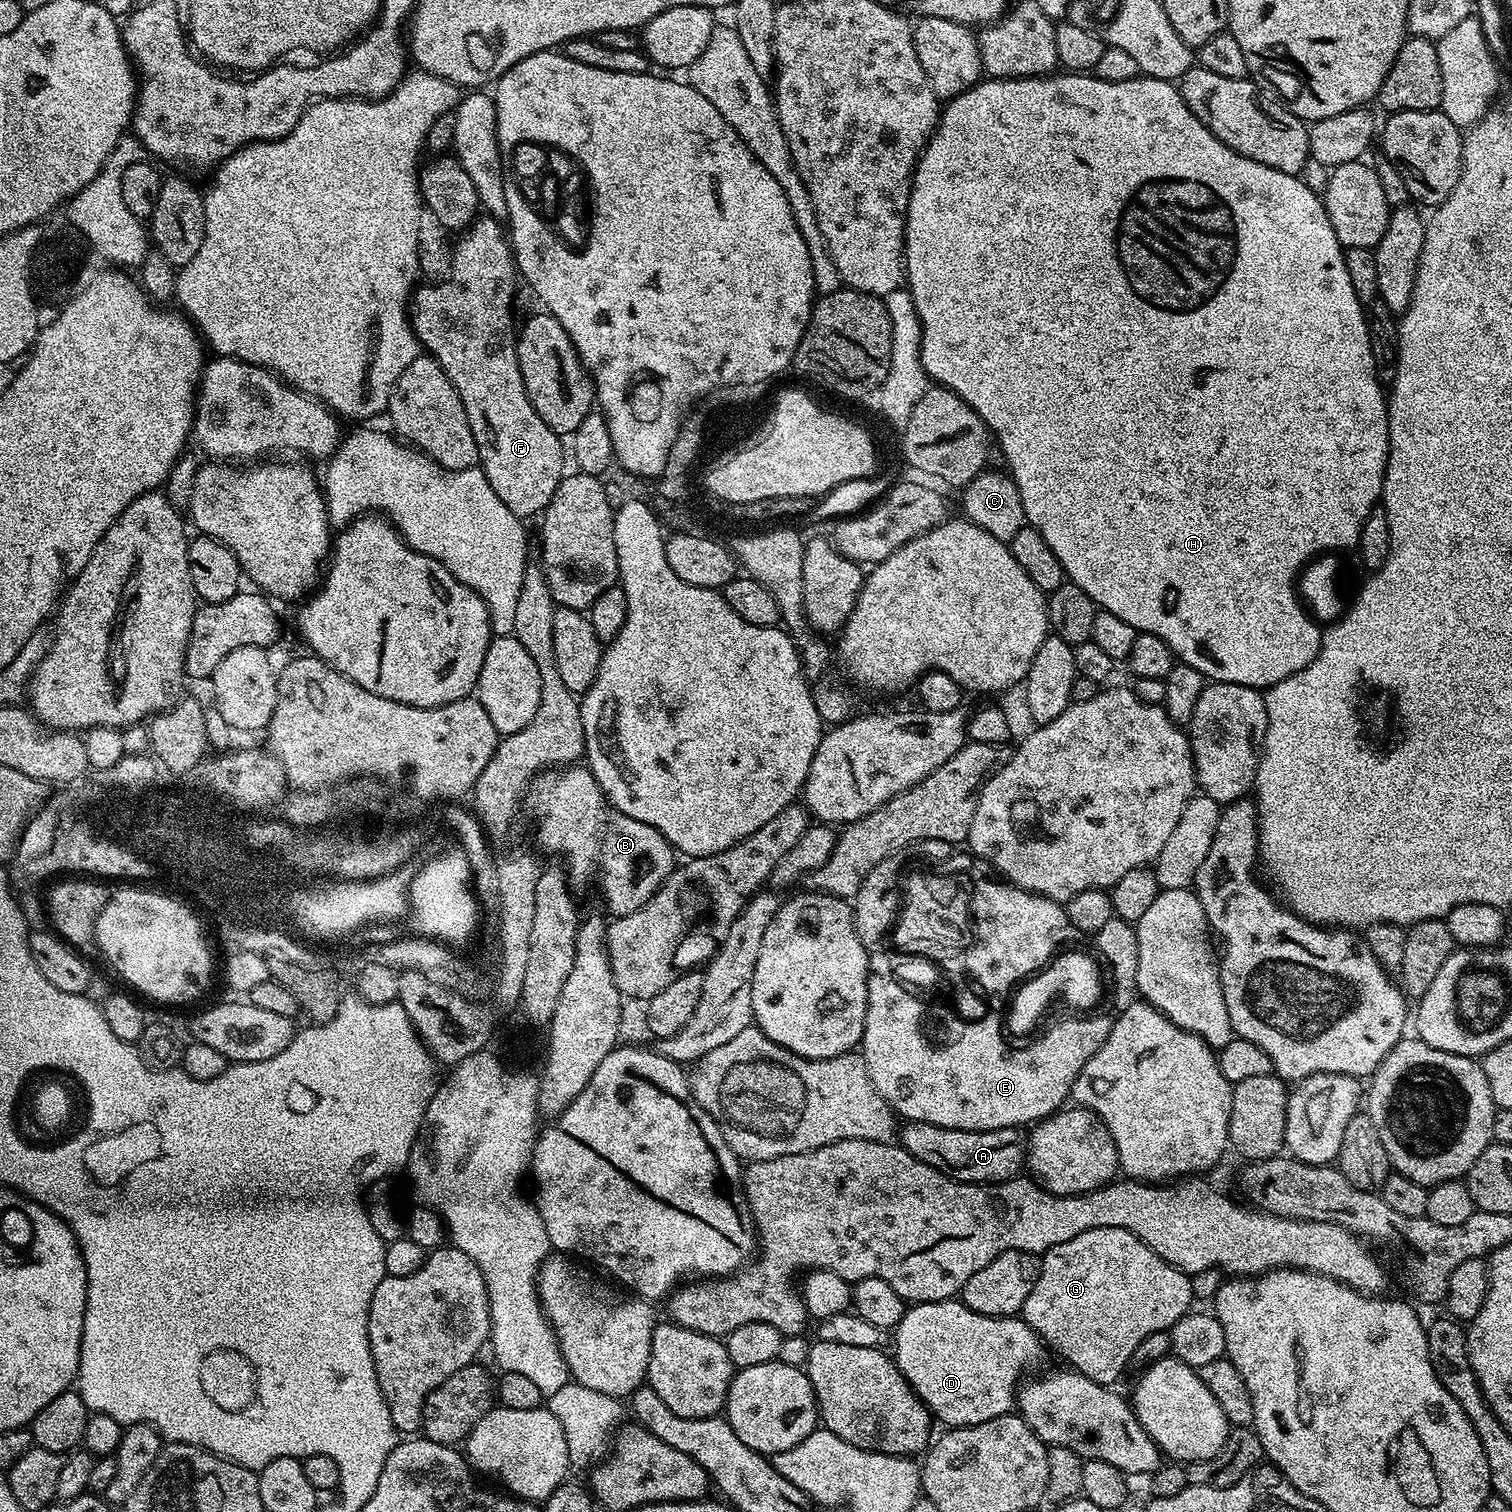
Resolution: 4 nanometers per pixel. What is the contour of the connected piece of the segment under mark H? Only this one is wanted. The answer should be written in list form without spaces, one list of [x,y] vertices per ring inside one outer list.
[[[1049,74],[1049,75],[1047,75],[1047,76],[1045,76],[1045,77],[1043,77],[1043,78],[1037,78],[1037,77],[1034,77],[1034,76],[1018,76],[1018,77],[1015,77],[1015,78],[984,78],[984,79],[981,79],[981,81],[980,81],[980,83],[979,83],[979,84],[976,84],[976,85],[974,85],[974,87],[972,87],[972,88],[971,88],[971,89],[970,89],[970,90],[966,90],[966,91],[965,91],[965,92],[963,92],[963,93],[962,93],[962,94],[958,94],[958,95],[957,95],[957,96],[956,96],[956,97],[955,97],[955,98],[953,98],[953,99],[952,99],[952,100],[949,100],[949,101],[947,101],[947,103],[945,103],[945,104],[944,104],[944,105],[943,105],[943,108],[942,108],[942,111],[941,111],[941,113],[940,113],[940,119],[939,119],[939,120],[937,120],[937,122],[936,122],[936,129],[935,129],[935,130],[934,130],[934,131],[933,131],[933,132],[932,132],[932,136],[931,136],[931,138],[929,138],[929,140],[928,140],[928,145],[927,145],[927,146],[926,146],[926,147],[925,147],[925,148],[924,148],[924,151],[923,151],[923,152],[921,152],[921,153],[920,153],[920,159],[919,159],[919,160],[917,160],[917,161],[916,161],[916,169],[914,169],[914,170],[913,170],[913,171],[912,171],[912,189],[911,189],[911,190],[910,190],[910,202],[909,202],[909,203],[908,203],[908,213],[907,213],[907,214],[906,214],[906,226],[905,226],[905,227],[904,227],[904,259],[905,259],[905,261],[906,261],[906,289],[907,289],[907,290],[908,290],[908,292],[909,292],[909,293],[910,293],[910,294],[911,294],[911,295],[912,295],[912,296],[913,296],[913,302],[914,302],[914,306],[915,306],[915,307],[916,307],[916,308],[917,308],[917,314],[918,314],[918,318],[919,318],[919,319],[920,319],[920,320],[921,320],[921,328],[922,328],[922,342],[921,342],[921,360],[922,360],[922,364],[923,364],[923,366],[924,366],[924,368],[925,368],[925,372],[926,372],[926,374],[927,374],[927,375],[928,375],[928,378],[929,378],[929,381],[932,381],[932,382],[935,382],[935,383],[936,383],[936,384],[937,384],[937,385],[939,385],[939,387],[942,387],[942,388],[949,388],[949,390],[950,390],[950,391],[952,391],[952,392],[953,392],[953,393],[954,393],[954,394],[958,394],[958,398],[962,398],[962,399],[963,399],[963,400],[964,400],[964,401],[965,401],[965,402],[967,402],[967,404],[969,404],[969,405],[970,405],[970,407],[971,407],[971,408],[972,408],[972,409],[974,409],[974,410],[975,410],[975,412],[976,412],[976,413],[977,413],[977,414],[978,414],[978,415],[980,415],[980,417],[981,417],[981,418],[982,418],[982,422],[983,422],[983,423],[984,423],[984,425],[986,425],[986,427],[988,427],[988,431],[989,431],[989,433],[991,433],[991,435],[992,435],[992,436],[993,436],[993,437],[994,437],[994,440],[995,440],[995,443],[996,443],[996,444],[997,444],[997,445],[998,445],[998,446],[999,446],[999,448],[1000,448],[1000,449],[1001,449],[1001,450],[1002,450],[1002,454],[1006,454],[1006,471],[1007,471],[1007,473],[1008,473],[1008,475],[1009,475],[1009,476],[1011,476],[1011,478],[1012,478],[1012,481],[1013,481],[1013,482],[1014,482],[1014,483],[1015,483],[1015,484],[1016,484],[1016,485],[1017,485],[1017,486],[1018,486],[1018,494],[1022,494],[1022,510],[1023,510],[1023,511],[1024,511],[1024,519],[1025,519],[1025,521],[1027,521],[1027,523],[1028,523],[1028,524],[1029,524],[1029,525],[1031,525],[1031,527],[1034,527],[1034,528],[1036,528],[1036,529],[1037,529],[1037,530],[1038,530],[1038,534],[1042,534],[1042,538],[1046,538],[1046,546],[1050,546],[1050,550],[1054,550],[1054,554],[1058,554],[1058,562],[1062,562],[1062,566],[1063,566],[1063,567],[1064,567],[1064,575],[1065,575],[1065,577],[1067,577],[1067,579],[1068,579],[1068,580],[1069,580],[1069,581],[1071,581],[1071,583],[1074,583],[1074,584],[1076,584],[1076,585],[1078,585],[1078,587],[1079,587],[1079,588],[1081,588],[1081,589],[1082,589],[1082,590],[1086,590],[1086,594],[1090,594],[1090,598],[1091,598],[1091,599],[1092,599],[1092,601],[1093,601],[1093,602],[1095,602],[1095,604],[1096,604],[1096,606],[1097,606],[1097,609],[1100,609],[1100,610],[1103,610],[1103,611],[1106,611],[1106,612],[1109,612],[1109,613],[1110,613],[1110,614],[1118,614],[1118,618],[1122,618],[1122,622],[1130,622],[1130,626],[1134,626],[1134,627],[1135,627],[1135,628],[1136,628],[1136,630],[1137,630],[1137,633],[1142,633],[1142,632],[1145,632],[1145,633],[1146,633],[1146,634],[1154,634],[1154,635],[1155,635],[1155,636],[1157,636],[1157,637],[1158,637],[1158,638],[1162,638],[1162,642],[1166,642],[1166,646],[1170,646],[1170,650],[1171,650],[1171,651],[1172,651],[1172,655],[1173,655],[1173,656],[1175,656],[1175,657],[1176,657],[1176,659],[1177,659],[1177,661],[1179,661],[1179,663],[1182,663],[1182,664],[1185,664],[1185,665],[1186,665],[1186,666],[1192,666],[1192,667],[1193,667],[1193,668],[1194,668],[1194,669],[1196,669],[1196,670],[1198,670],[1198,671],[1200,671],[1200,672],[1201,672],[1201,674],[1202,674],[1202,675],[1203,675],[1203,676],[1204,676],[1204,677],[1205,677],[1205,678],[1207,678],[1207,679],[1208,679],[1208,680],[1209,680],[1209,681],[1212,681],[1212,682],[1230,682],[1230,683],[1231,683],[1231,684],[1241,684],[1241,685],[1242,685],[1242,686],[1250,686],[1250,687],[1251,687],[1251,688],[1258,688],[1258,689],[1261,689],[1261,690],[1267,690],[1267,689],[1269,689],[1269,688],[1271,688],[1271,687],[1272,687],[1272,685],[1273,685],[1273,684],[1277,684],[1277,683],[1278,683],[1278,682],[1282,682],[1282,681],[1283,681],[1283,680],[1285,680],[1285,679],[1286,679],[1286,678],[1290,678],[1290,674],[1298,674],[1298,670],[1302,670],[1302,669],[1303,669],[1303,668],[1305,668],[1305,667],[1306,667],[1306,666],[1310,666],[1310,662],[1314,662],[1314,658],[1315,658],[1315,657],[1316,657],[1316,655],[1317,655],[1317,654],[1318,654],[1318,650],[1319,650],[1319,649],[1320,649],[1320,638],[1321,638],[1321,635],[1322,635],[1322,628],[1321,628],[1321,625],[1320,625],[1320,624],[1319,624],[1319,623],[1317,623],[1317,621],[1315,621],[1315,620],[1313,620],[1313,619],[1312,619],[1312,617],[1311,617],[1311,615],[1309,615],[1309,613],[1308,613],[1308,612],[1307,612],[1307,611],[1306,611],[1306,608],[1305,608],[1305,605],[1304,605],[1304,604],[1303,604],[1303,603],[1302,603],[1302,601],[1301,601],[1301,599],[1300,599],[1300,597],[1299,597],[1299,595],[1298,595],[1298,577],[1299,577],[1299,575],[1300,575],[1300,570],[1301,570],[1301,568],[1303,568],[1303,567],[1304,567],[1304,565],[1305,565],[1305,564],[1307,564],[1307,563],[1308,563],[1308,561],[1309,561],[1309,560],[1311,560],[1311,559],[1313,559],[1313,558],[1315,558],[1315,557],[1317,557],[1317,556],[1319,556],[1319,555],[1321,555],[1321,554],[1332,554],[1332,553],[1335,553],[1335,552],[1336,552],[1336,551],[1337,551],[1337,550],[1344,550],[1344,549],[1340,549],[1340,548],[1352,548],[1352,549],[1355,549],[1355,548],[1356,548],[1356,547],[1357,547],[1357,545],[1359,545],[1359,542],[1360,542],[1360,531],[1361,531],[1361,530],[1362,530],[1362,526],[1363,526],[1363,525],[1364,525],[1364,523],[1365,523],[1365,522],[1366,522],[1366,518],[1367,518],[1367,517],[1368,517],[1368,516],[1369,516],[1369,514],[1371,514],[1371,513],[1372,513],[1372,509],[1373,509],[1373,508],[1375,508],[1375,507],[1377,507],[1377,504],[1378,504],[1378,501],[1379,501],[1379,500],[1380,500],[1380,499],[1381,499],[1381,496],[1382,496],[1382,493],[1383,493],[1383,491],[1384,491],[1384,471],[1385,471],[1385,470],[1386,470],[1386,462],[1387,462],[1387,461],[1388,461],[1388,406],[1387,406],[1387,403],[1386,403],[1386,392],[1385,392],[1385,389],[1384,389],[1384,388],[1383,388],[1383,387],[1382,387],[1382,385],[1381,385],[1381,383],[1380,383],[1380,379],[1378,379],[1378,377],[1376,377],[1376,367],[1375,367],[1375,366],[1374,366],[1374,354],[1373,354],[1373,353],[1372,353],[1372,351],[1371,351],[1371,350],[1370,350],[1370,334],[1369,334],[1369,333],[1368,333],[1368,318],[1367,318],[1367,315],[1366,315],[1366,308],[1365,308],[1365,305],[1363,305],[1363,304],[1361,304],[1361,302],[1360,302],[1360,299],[1359,299],[1359,298],[1357,298],[1357,296],[1356,296],[1356,295],[1355,295],[1355,294],[1354,294],[1354,286],[1350,286],[1350,274],[1346,274],[1346,262],[1345,262],[1345,261],[1344,261],[1344,249],[1343,249],[1343,248],[1341,248],[1341,246],[1340,246],[1340,243],[1339,243],[1339,242],[1338,242],[1338,238],[1337,238],[1337,237],[1336,237],[1336,235],[1335,235],[1335,234],[1334,234],[1334,226],[1330,226],[1330,218],[1329,218],[1329,217],[1328,217],[1328,215],[1327,215],[1327,214],[1326,214],[1326,210],[1325,210],[1325,209],[1324,209],[1324,202],[1323,202],[1323,199],[1321,199],[1321,197],[1320,197],[1320,196],[1319,196],[1319,195],[1317,195],[1317,193],[1314,193],[1314,192],[1312,192],[1312,191],[1311,191],[1311,190],[1310,190],[1310,189],[1308,189],[1308,188],[1307,188],[1307,186],[1306,186],[1306,185],[1304,185],[1304,184],[1303,184],[1303,183],[1302,183],[1302,181],[1301,181],[1301,180],[1300,180],[1300,177],[1299,177],[1299,176],[1291,176],[1291,175],[1290,175],[1290,174],[1282,174],[1282,170],[1274,170],[1274,169],[1273,169],[1273,168],[1271,168],[1271,167],[1270,167],[1270,166],[1262,166],[1262,162],[1254,162],[1254,161],[1253,161],[1253,160],[1251,160],[1251,159],[1250,159],[1250,158],[1246,158],[1246,157],[1245,157],[1245,156],[1243,156],[1243,155],[1242,155],[1242,154],[1238,154],[1238,153],[1237,153],[1237,152],[1235,152],[1235,151],[1234,151],[1234,150],[1230,150],[1230,146],[1226,146],[1226,145],[1225,145],[1225,144],[1223,144],[1223,142],[1221,142],[1221,141],[1220,141],[1220,140],[1219,140],[1219,139],[1218,139],[1218,138],[1214,138],[1214,134],[1210,134],[1210,130],[1206,130],[1206,126],[1202,126],[1202,122],[1198,122],[1198,118],[1197,118],[1197,117],[1196,117],[1196,116],[1195,116],[1195,115],[1194,115],[1194,113],[1193,113],[1193,112],[1192,112],[1192,111],[1190,111],[1190,109],[1189,109],[1189,108],[1188,108],[1188,107],[1187,107],[1187,106],[1186,106],[1186,102],[1185,102],[1185,101],[1184,101],[1184,99],[1183,99],[1183,98],[1182,98],[1182,94],[1181,94],[1181,93],[1180,93],[1180,90],[1179,90],[1179,87],[1177,87],[1177,85],[1176,85],[1176,84],[1175,84],[1175,83],[1173,83],[1173,81],[1171,81],[1171,80],[1159,80],[1159,79],[1158,79],[1158,78],[1154,78],[1154,77],[1153,77],[1153,76],[1146,76],[1146,75],[1143,75],[1143,74],[1141,74],[1141,75],[1138,75],[1138,76],[1135,76],[1135,77],[1134,77],[1134,79],[1133,79],[1133,80],[1127,80],[1127,81],[1126,81],[1126,82],[1106,82],[1106,81],[1105,81],[1105,80],[1103,80],[1103,79],[1102,79],[1102,78],[1098,78],[1098,77],[1097,77],[1097,76],[1096,76],[1096,75],[1094,75],[1094,74]]]

